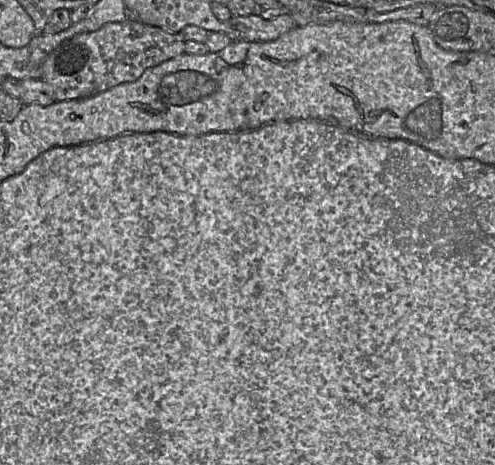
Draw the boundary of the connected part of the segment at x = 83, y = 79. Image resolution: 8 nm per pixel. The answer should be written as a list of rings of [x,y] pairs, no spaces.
[[[128,18],[125,22],[109,22],[97,31],[77,34],[54,49],[43,64],[41,79],[53,87],[56,101],[87,98],[119,84],[136,81],[146,69],[185,53],[185,43],[186,40],[181,34],[144,24],[138,19]]]

